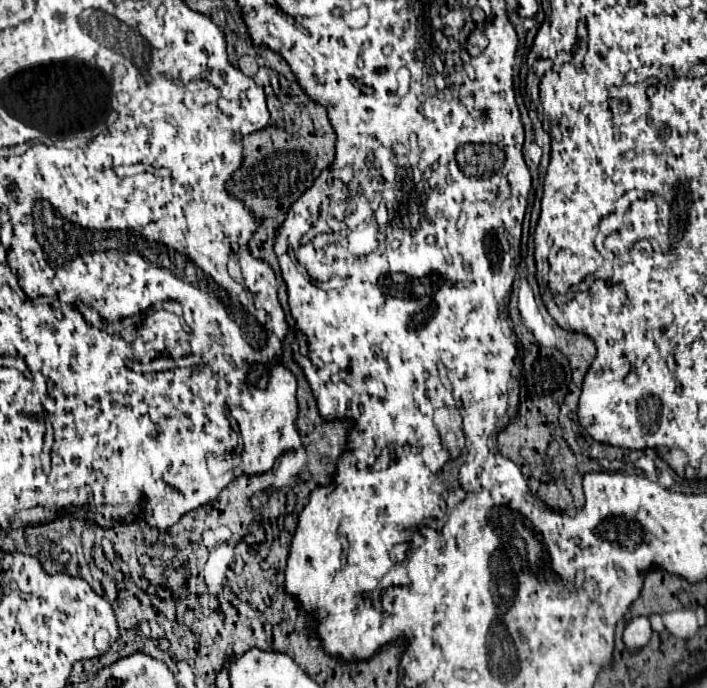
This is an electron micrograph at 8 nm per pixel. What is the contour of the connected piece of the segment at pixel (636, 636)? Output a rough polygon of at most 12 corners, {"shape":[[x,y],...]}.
{"shape":[[636,617],[626,625],[624,643],[636,651],[650,641],[648,617]]}

